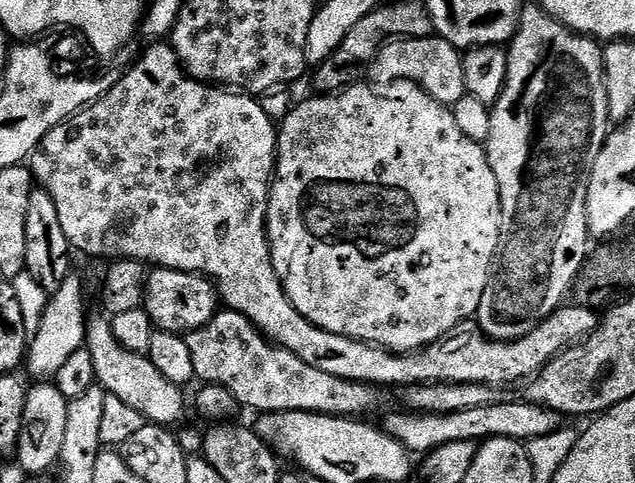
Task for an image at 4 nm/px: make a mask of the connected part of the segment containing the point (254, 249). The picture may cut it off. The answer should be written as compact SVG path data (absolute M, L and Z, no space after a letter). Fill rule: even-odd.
M155 41L150 45L152 47L119 80L116 78L98 101L45 133L29 160L34 182L53 197L57 217L61 217L61 229L65 229L65 237L76 252L112 254L136 259L144 265L205 275L214 282L222 306L241 313L272 343L301 357L305 365L321 369L321 373L370 383L376 389L398 389L414 383L507 385L503 383L515 383L518 379L527 381L563 348L586 339L599 326L600 316L592 308L561 305L529 334L511 343L501 343L483 334L478 322L464 321L420 351L396 353L313 325L293 309L284 293L273 269L271 246L267 240L267 202L271 199L271 180L275 177L275 156L279 154L276 120L267 116L258 98L192 79L179 64L170 42ZM206 163L215 164L200 179L194 179L191 174Z

